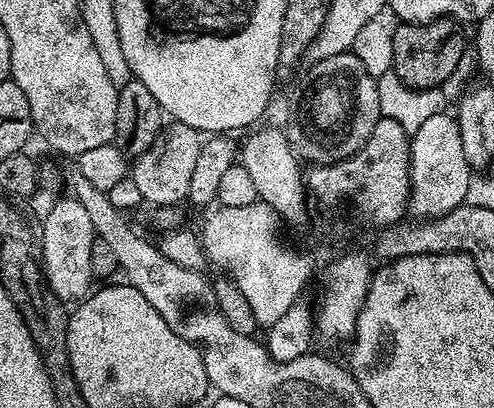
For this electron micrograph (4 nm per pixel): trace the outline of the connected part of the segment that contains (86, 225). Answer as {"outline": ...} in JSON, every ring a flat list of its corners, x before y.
{"outline":[[64,196,60,202,52,204,51,211,43,218,43,242,41,238,43,276,47,280,47,287,65,304,78,303,86,298,92,289,89,251,92,250,96,237,93,220,89,220,85,204,81,204,76,198]]}

